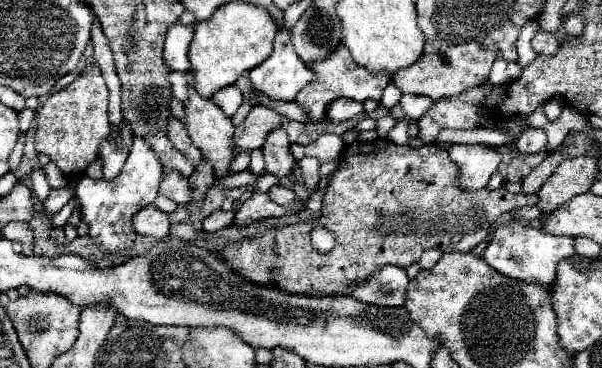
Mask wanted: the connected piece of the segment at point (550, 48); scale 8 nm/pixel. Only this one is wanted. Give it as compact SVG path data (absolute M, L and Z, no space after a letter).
M537 31L537 35L533 37L533 49L537 55L555 55L559 51L559 45L555 41L555 35Z

